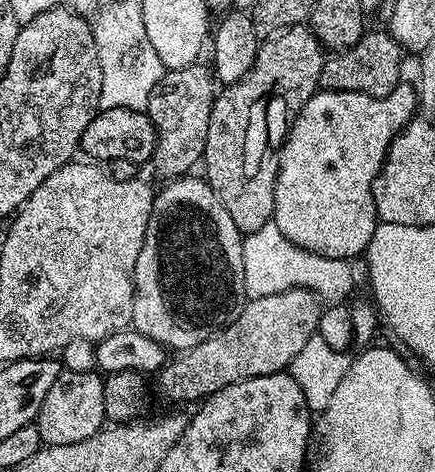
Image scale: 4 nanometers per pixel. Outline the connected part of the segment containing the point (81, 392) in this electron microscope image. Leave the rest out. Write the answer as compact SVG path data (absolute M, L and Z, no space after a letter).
M66 370L58 375L56 382L52 382L52 390L44 394L44 402L38 411L36 425L43 445L72 446L72 442L84 442L84 438L92 438L92 434L102 431L106 420L102 381L103 377L94 370L86 373L72 373Z

